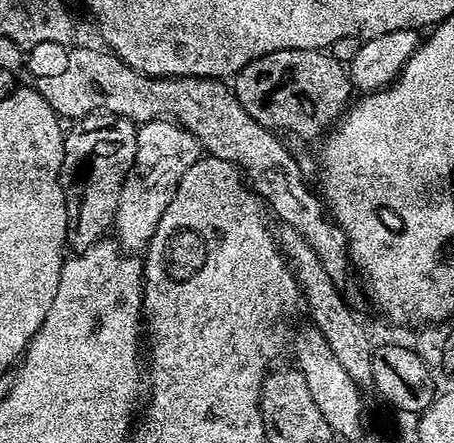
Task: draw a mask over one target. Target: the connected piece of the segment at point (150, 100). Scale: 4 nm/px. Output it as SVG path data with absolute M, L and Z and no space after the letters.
M84 46L82 62L70 62L67 59L63 61L66 74L59 73L35 81L36 91L42 94L42 98L46 98L46 102L56 111L57 116L65 121L75 122L96 111L109 112L124 116L127 120L133 120L138 126L155 120L175 120L185 130L196 136L201 149L207 155L235 164L250 181L252 191L270 209L271 215L273 217L276 215L281 225L293 227L302 234L302 238L313 247L322 266L325 267L336 287L342 290L345 300L352 308L360 310L360 307L366 304L362 297L361 285L357 281L356 285L354 281L348 280L348 268L350 272L348 236L342 230L342 226L338 226L332 219L323 199L315 191L312 193L308 189L308 184L304 181L304 172L300 169L299 162L292 157L291 150L280 141L283 139L272 129L263 128L261 124L254 122L254 118L250 118L250 114L242 110L235 91L229 85L227 88L224 85L227 83L223 79L210 76L144 76L126 62L119 60L115 52L100 48Z

